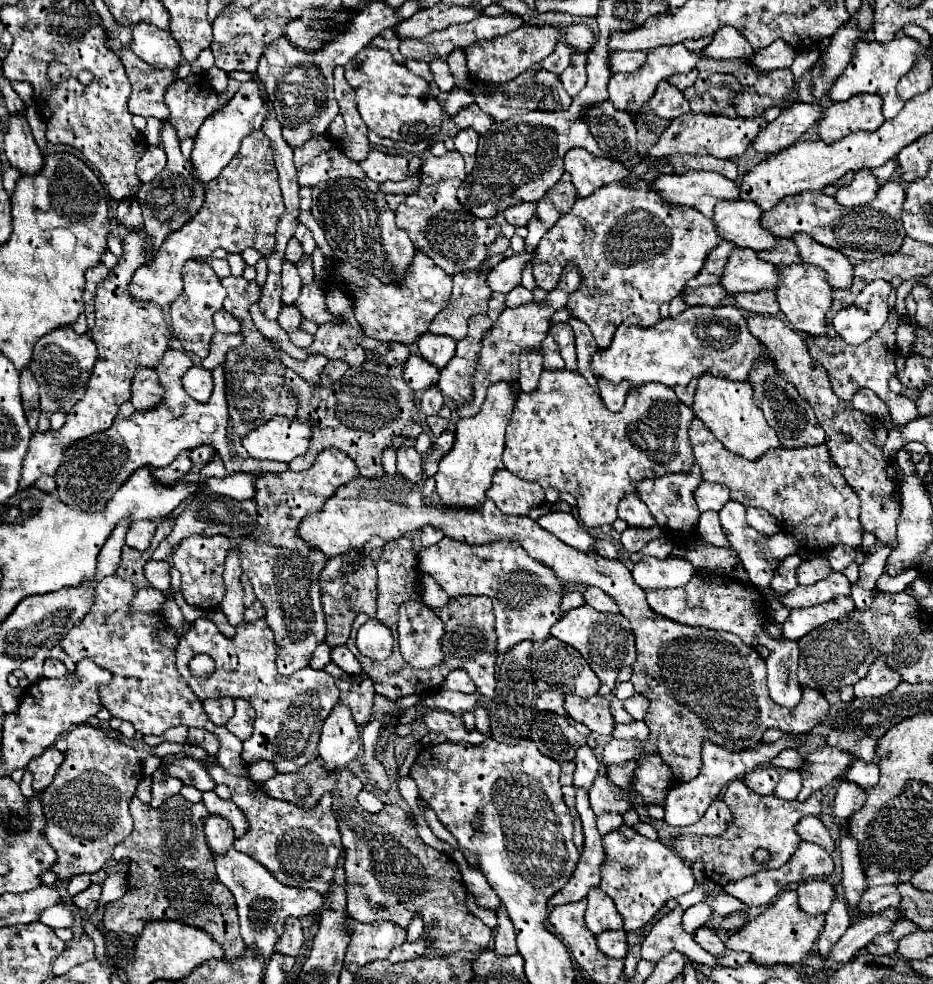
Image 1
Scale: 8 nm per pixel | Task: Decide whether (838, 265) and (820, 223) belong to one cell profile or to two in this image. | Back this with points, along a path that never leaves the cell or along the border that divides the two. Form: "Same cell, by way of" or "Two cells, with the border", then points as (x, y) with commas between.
Two cells, with the border (792, 239), (795, 233), (807, 234), (816, 242), (842, 252), (853, 265)

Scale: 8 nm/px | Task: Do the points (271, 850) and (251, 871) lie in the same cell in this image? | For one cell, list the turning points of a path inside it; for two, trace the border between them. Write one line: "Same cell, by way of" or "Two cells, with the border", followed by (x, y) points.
Two cells, with the border (234, 845), (236, 850), (247, 854), (250, 858), (260, 862), (262, 866), (265, 866), (278, 882), (296, 888), (312, 889), (324, 895)

